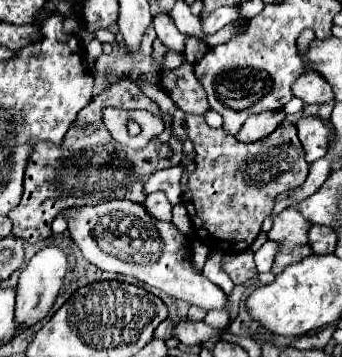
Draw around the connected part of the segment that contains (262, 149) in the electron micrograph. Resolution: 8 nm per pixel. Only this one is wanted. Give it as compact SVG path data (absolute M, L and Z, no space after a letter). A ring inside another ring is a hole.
M141 85L141 91L153 99L161 111L173 115L173 133L181 141L185 141L189 135L195 145L197 169L189 173L189 191L183 193L183 203L191 217L193 231L213 251L247 251L255 237L261 233L263 219L271 215L275 197L301 187L307 179L309 165L305 163L295 125L283 121L269 137L255 143L241 143L225 129L209 127L201 115L181 113L181 109L173 105L171 97L159 87ZM181 119L187 121L187 129L181 125Z

